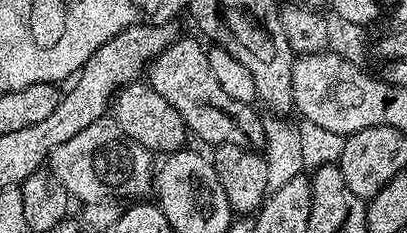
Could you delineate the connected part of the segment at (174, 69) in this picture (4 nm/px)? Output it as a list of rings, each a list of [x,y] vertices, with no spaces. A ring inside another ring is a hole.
[[[183,36],[174,41],[159,57],[154,58],[148,66],[148,84],[154,88],[156,95],[168,99],[172,107],[182,116],[187,130],[194,133],[210,147],[235,145],[245,149],[261,150],[266,144],[266,132],[262,126],[263,118],[254,114],[254,105],[236,103],[216,83],[212,67],[208,67],[208,55],[201,40]]]

